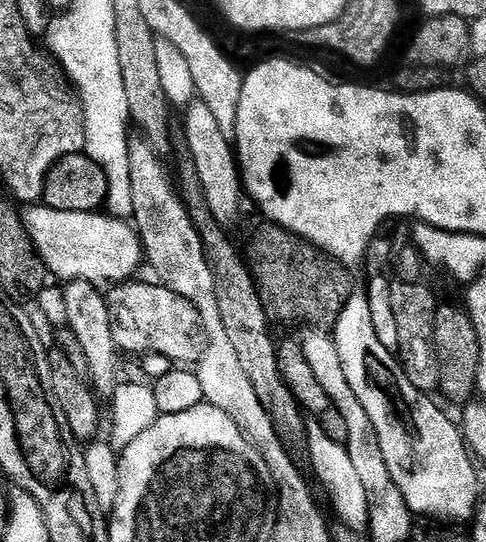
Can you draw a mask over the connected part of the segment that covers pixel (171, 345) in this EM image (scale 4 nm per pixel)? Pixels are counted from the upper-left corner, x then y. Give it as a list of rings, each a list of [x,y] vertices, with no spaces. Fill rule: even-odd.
[[[159,283],[117,284],[107,294],[109,321],[117,350],[139,355],[162,355],[173,363],[199,362],[202,352],[202,330],[198,311],[186,299],[174,295]]]

